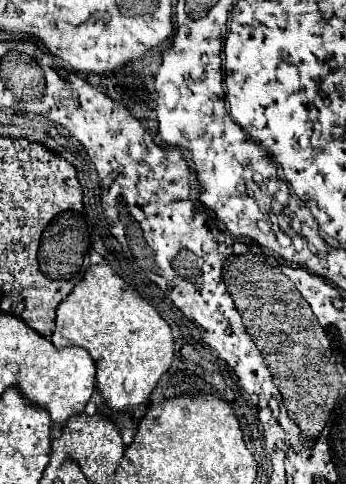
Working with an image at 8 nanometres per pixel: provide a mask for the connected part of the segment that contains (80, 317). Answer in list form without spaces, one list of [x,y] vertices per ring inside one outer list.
[[[106,263],[90,265],[78,285],[68,293],[68,297],[56,309],[56,329],[50,335],[56,347],[84,347],[96,363],[98,389],[112,409],[128,409],[148,401],[158,379],[168,371],[174,357],[174,337],[168,323],[158,315],[158,311],[138,295],[136,289],[124,283],[124,279]]]

